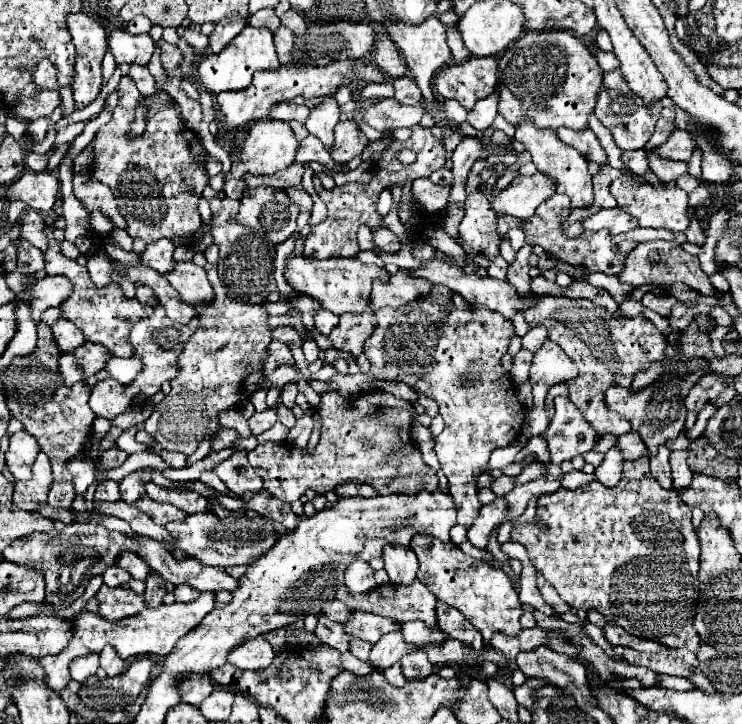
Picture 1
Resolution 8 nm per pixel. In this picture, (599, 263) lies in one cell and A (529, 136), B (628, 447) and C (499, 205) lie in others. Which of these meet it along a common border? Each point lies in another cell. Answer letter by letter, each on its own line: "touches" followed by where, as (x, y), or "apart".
A: touches (567, 197)
B: apart
C: touches (539, 206)

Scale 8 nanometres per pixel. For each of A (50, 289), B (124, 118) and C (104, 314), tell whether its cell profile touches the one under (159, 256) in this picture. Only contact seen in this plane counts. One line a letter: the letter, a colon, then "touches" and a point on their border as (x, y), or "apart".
A: apart
B: touches (161, 238)
C: apart

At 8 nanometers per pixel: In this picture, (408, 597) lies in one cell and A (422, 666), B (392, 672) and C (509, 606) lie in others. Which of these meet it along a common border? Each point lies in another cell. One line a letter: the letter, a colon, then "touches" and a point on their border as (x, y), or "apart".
A: apart
B: apart
C: touches (428, 588)

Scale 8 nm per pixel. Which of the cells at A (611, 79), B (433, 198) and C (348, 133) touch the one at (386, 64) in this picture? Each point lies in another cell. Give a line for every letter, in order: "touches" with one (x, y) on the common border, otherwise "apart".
A: apart
B: apart
C: apart

